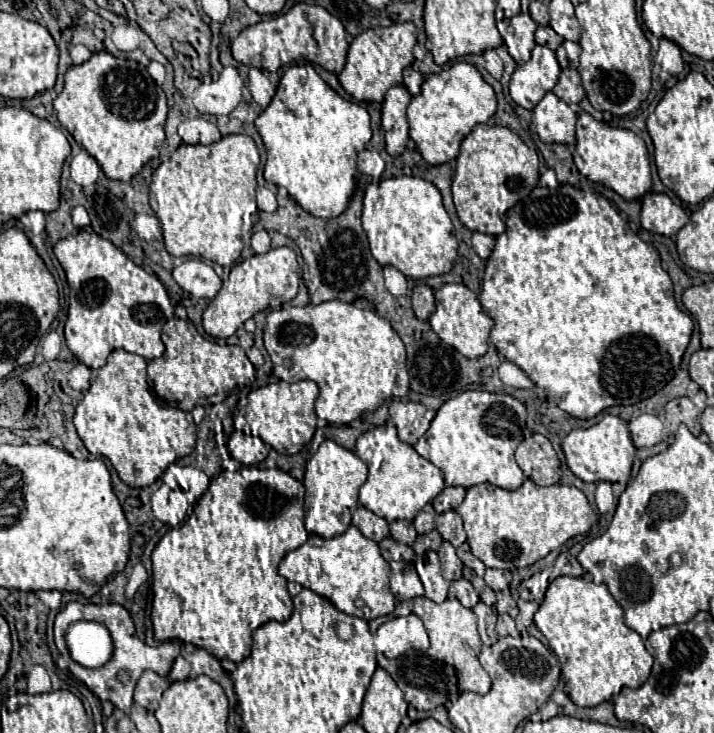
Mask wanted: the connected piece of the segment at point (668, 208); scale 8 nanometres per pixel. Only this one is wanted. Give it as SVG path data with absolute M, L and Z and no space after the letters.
M648 192L642 198L642 216L640 224L648 232L662 234L662 236L676 236L682 226L690 222L688 214L676 206L666 194Z

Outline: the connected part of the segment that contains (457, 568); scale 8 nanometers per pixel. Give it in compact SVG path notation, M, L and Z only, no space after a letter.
M442 542L440 550L438 550L438 556L440 556L440 562L442 562L442 572L444 572L444 578L446 580L458 580L462 576L462 562L458 560L456 556L456 550L450 542Z

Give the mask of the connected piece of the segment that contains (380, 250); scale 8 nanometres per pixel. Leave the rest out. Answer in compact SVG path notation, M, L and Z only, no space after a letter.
M400 176L368 185L364 194L362 226L368 236L372 256L380 266L394 266L414 280L452 270L458 248L454 226L442 206L438 188L422 178Z

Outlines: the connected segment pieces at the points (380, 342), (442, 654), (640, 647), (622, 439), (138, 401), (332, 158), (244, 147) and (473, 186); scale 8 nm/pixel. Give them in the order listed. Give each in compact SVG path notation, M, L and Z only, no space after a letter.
M330 300L314 306L314 304L308 304L304 308L296 308L296 306L290 306L290 308L280 308L280 310L272 310L268 316L266 316L266 328L264 328L264 346L266 346L266 352L270 354L272 358L272 364L274 364L274 374L284 380L284 382L298 382L298 380L314 380L320 388L320 394L318 394L318 400L316 400L316 416L330 422L330 424L350 424L352 420L360 418L364 412L374 412L376 408L380 408L384 404L384 400L388 398L402 398L406 396L408 388L410 388L410 380L408 380L408 370L406 370L406 350L404 350L404 344L400 340L400 336L392 330L390 322L382 316L378 316L376 312L372 310L360 310L356 308L352 303L342 302L340 300Z
M426 596L414 598L414 614L424 620L424 626L430 636L430 648L420 652L416 658L404 656L388 660L378 656L378 666L384 668L398 688L404 692L408 704L416 710L434 710L440 704L456 700L462 692L470 690L476 694L486 694L490 690L490 676L478 662L482 643L478 633L478 619L473 608L464 608L456 598L448 598L442 604L428 600Z
M572 576L556 578L534 614L534 624L558 656L568 696L576 706L598 706L624 686L640 688L650 676L652 656L642 638L624 624L624 610L604 584Z
M606 414L598 424L592 428L578 428L572 430L564 440L562 440L562 452L566 456L568 468L584 482L626 482L630 478L632 462L636 456L636 448L630 438L628 422Z
M114 350L108 356L106 366L102 366L96 372L96 378L92 380L92 386L76 406L74 414L74 426L78 430L78 436L82 438L84 446L92 456L104 456L112 462L122 482L126 482L132 488L146 488L156 478L164 474L164 470L176 462L178 458L192 452L196 445L196 425L189 412L182 412L180 408L162 406L158 404L156 396L150 392L150 386L146 382L146 360L138 354L130 354L126 350Z
M310 64L290 66L268 108L256 118L268 160L266 182L284 188L308 214L320 218L340 216L354 192L356 160L372 136L370 114L336 94Z
M230 134L208 146L180 144L178 150L162 162L150 184L150 206L160 218L164 244L172 256L200 256L220 266L232 266L240 260L242 248L253 234L256 208L256 168L260 164L258 148L246 134Z
M478 124L462 142L460 154L456 158L456 174L452 180L452 194L454 194L454 206L458 212L460 222L476 232L498 236L504 232L504 220L502 216L506 214L508 208L512 208L520 198L528 196L534 186L538 184L538 154L536 150L530 150L520 136L510 132L504 126L496 124Z

